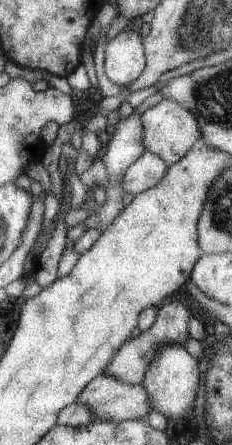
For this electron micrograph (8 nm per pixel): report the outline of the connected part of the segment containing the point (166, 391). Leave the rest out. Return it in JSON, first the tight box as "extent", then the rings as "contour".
{"extent":[142,344,199,422],"contour":[[[163,344],[155,350],[142,383],[153,411],[175,422],[184,422],[191,416],[199,388],[199,363],[187,352],[184,344]]]}

